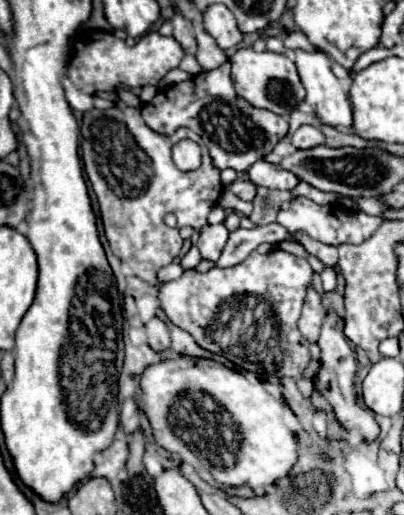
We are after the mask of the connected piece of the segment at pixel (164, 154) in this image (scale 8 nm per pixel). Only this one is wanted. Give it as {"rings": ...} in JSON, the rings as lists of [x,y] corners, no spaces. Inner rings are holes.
{"rings":[[[115,105],[111,109],[99,111],[99,109],[91,109],[85,113],[85,117],[81,119],[81,135],[85,137],[85,143],[81,145],[81,153],[85,155],[85,173],[91,181],[91,187],[97,195],[99,201],[99,209],[101,209],[101,219],[103,219],[103,227],[105,227],[105,237],[111,245],[113,255],[117,255],[121,261],[129,263],[129,267],[133,269],[133,273],[147,281],[149,285],[159,285],[157,281],[157,271],[165,265],[169,265],[181,251],[181,235],[179,229],[181,227],[205,227],[207,223],[207,215],[211,211],[213,205],[217,205],[223,185],[221,185],[221,171],[217,167],[213,167],[209,149],[205,147],[203,139],[191,131],[191,129],[177,129],[173,135],[161,135],[157,131],[153,131],[151,127],[147,127],[147,123],[141,119],[139,109],[133,107],[125,107],[125,105]],[[181,139],[193,139],[201,145],[203,151],[203,165],[201,169],[195,171],[179,171],[171,159],[171,149],[177,141]],[[105,177],[113,177],[113,189],[107,185]],[[167,213],[175,213],[177,217],[177,227],[169,229],[163,223],[163,217]]]}

